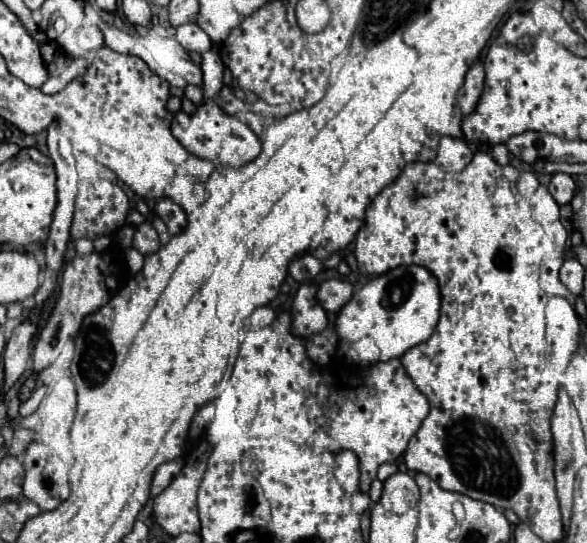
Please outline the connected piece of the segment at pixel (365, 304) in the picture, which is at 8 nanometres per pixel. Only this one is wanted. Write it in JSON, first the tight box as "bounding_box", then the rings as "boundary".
{"bounding_box":[336,265,440,366],"boundary":[[[420,265],[396,267],[368,281],[342,307],[336,319],[340,353],[346,355],[348,361],[363,366],[402,357],[408,349],[416,347],[432,335],[438,317],[440,317],[438,279],[426,267]]]}

